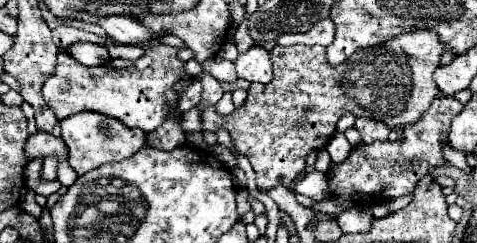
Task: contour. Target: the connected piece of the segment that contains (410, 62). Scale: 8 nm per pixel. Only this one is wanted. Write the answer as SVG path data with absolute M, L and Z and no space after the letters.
M411 30L395 36L385 44L357 50L353 56L347 58L347 62L339 66L331 66L327 62L323 46L275 46L269 54L273 62L273 80L267 86L251 84L249 96L241 108L237 108L229 116L221 116L215 106L201 110L203 132L217 132L219 128L229 132L233 148L251 162L257 174L259 190L269 190L273 186L291 186L293 180L303 172L307 154L311 150L327 146L343 114L351 112L355 116L371 116L395 128L419 120L423 112L431 106L431 100L439 94L433 72L439 68L443 44L433 30Z

